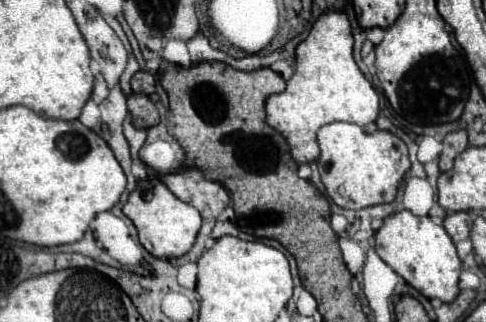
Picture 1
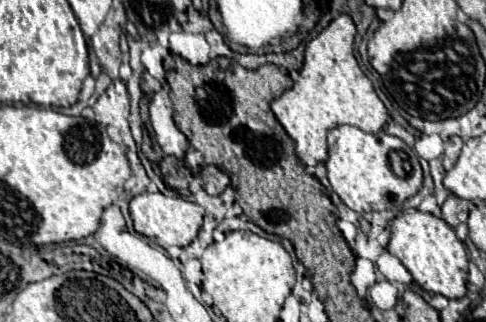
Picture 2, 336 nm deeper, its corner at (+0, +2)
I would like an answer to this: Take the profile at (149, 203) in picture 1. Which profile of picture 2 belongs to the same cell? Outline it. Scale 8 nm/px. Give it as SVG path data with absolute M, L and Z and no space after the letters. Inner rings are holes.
M142 192L142 194L138 194L130 200L130 216L132 216L136 232L150 238L150 242L154 242L162 248L188 246L196 238L196 234L202 226L204 208L200 208L198 204L188 202L180 196L168 198L160 192L154 192L154 194L152 192Z

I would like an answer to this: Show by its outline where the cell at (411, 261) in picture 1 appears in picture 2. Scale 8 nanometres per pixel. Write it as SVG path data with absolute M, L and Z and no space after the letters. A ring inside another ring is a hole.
M418 210L402 212L390 224L388 252L406 266L406 270L412 274L414 282L422 290L442 294L446 298L466 296L466 276L468 276L466 248L442 218Z

